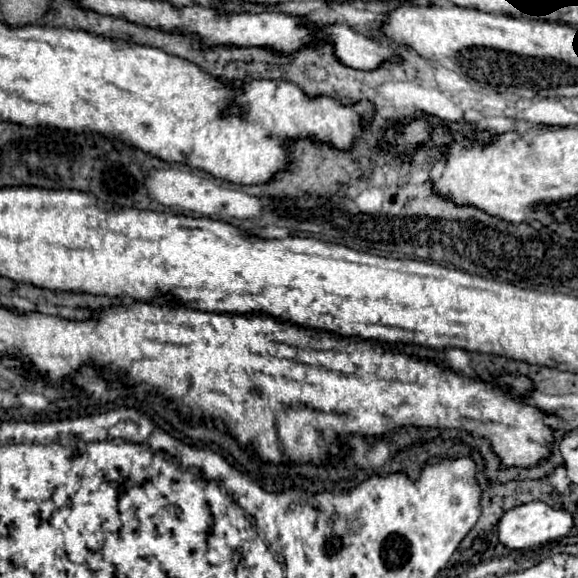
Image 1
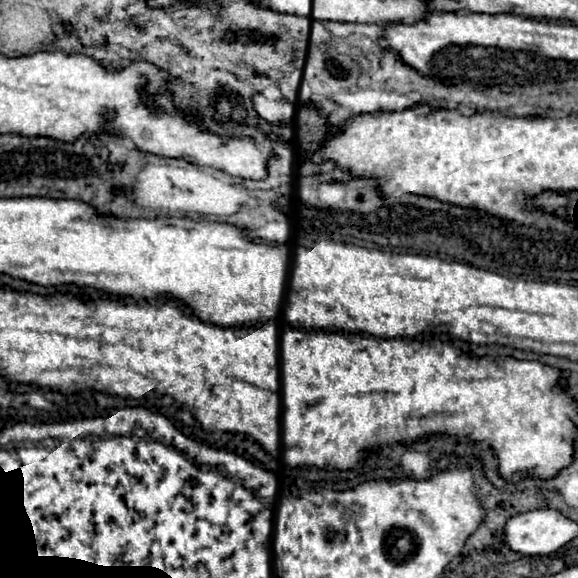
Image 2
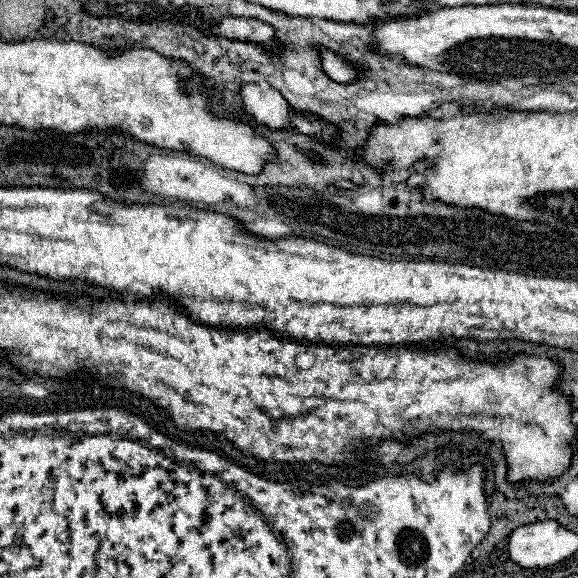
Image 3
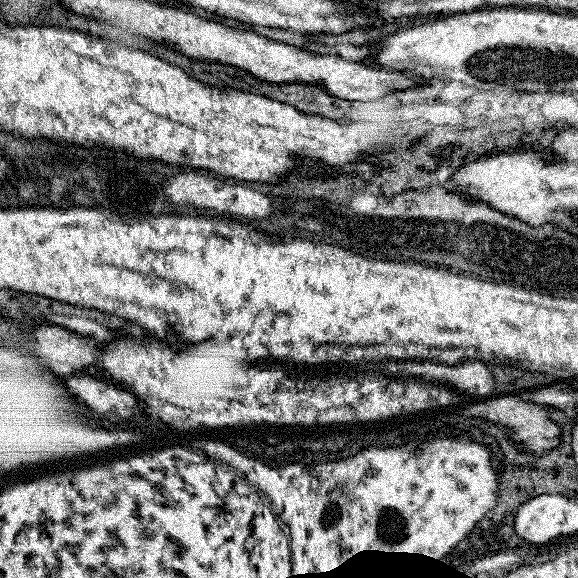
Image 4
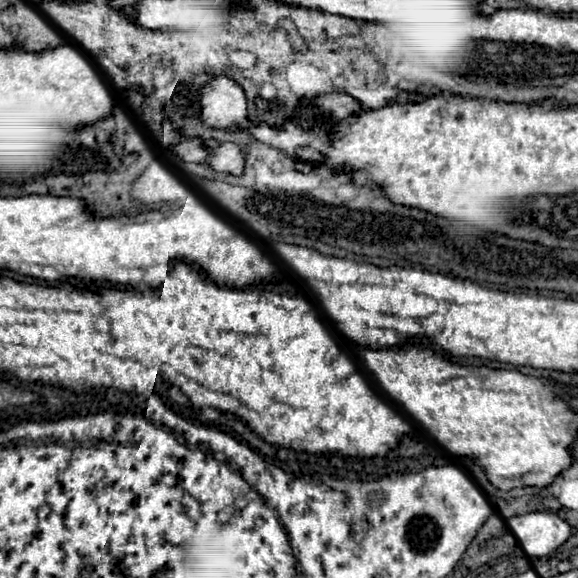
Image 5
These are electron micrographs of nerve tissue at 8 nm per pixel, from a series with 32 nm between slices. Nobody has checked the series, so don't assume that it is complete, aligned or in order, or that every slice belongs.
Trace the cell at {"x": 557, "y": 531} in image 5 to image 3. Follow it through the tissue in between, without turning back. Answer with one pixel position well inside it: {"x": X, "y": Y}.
{"x": 542, "y": 545}

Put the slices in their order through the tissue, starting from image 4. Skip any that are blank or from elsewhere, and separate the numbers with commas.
4, 1, 3, 2, 5

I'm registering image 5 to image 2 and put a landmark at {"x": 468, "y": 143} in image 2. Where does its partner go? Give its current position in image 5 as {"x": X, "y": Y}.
{"x": 479, "y": 141}

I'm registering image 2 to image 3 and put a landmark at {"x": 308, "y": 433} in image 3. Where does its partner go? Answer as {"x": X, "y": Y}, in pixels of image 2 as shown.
{"x": 304, "y": 430}

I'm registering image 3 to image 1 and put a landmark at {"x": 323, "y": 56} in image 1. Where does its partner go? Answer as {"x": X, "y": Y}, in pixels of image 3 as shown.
{"x": 305, "y": 70}

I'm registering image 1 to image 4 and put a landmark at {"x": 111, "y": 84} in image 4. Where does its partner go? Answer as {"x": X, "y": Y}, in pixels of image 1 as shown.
{"x": 116, "y": 80}

